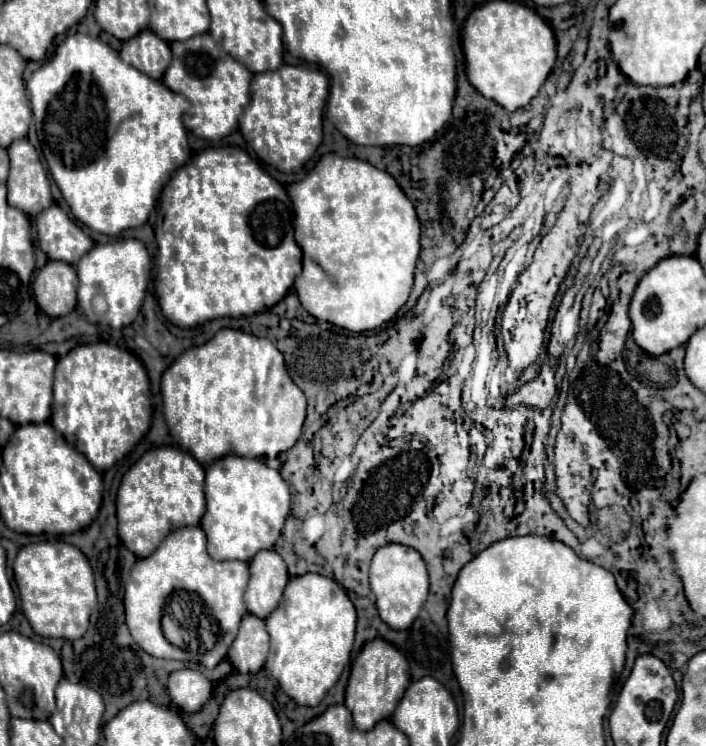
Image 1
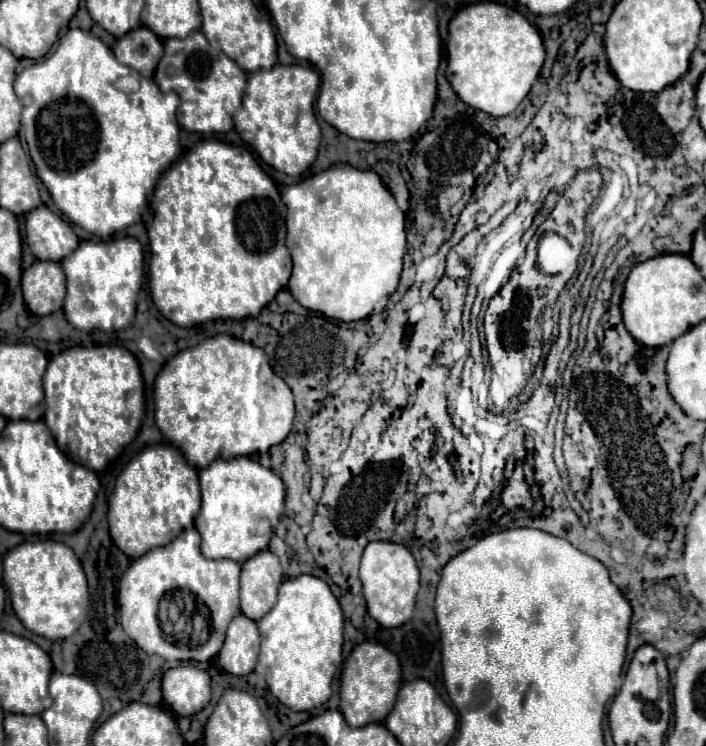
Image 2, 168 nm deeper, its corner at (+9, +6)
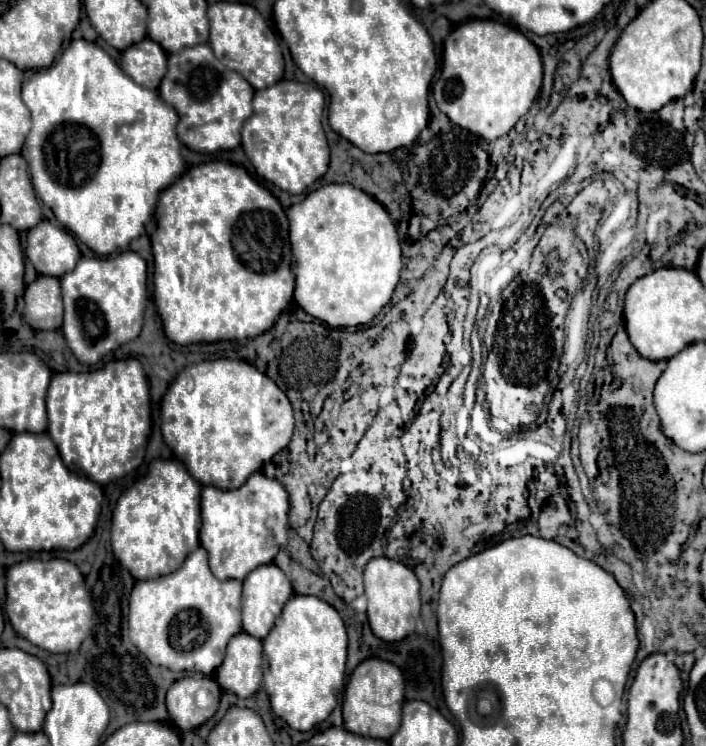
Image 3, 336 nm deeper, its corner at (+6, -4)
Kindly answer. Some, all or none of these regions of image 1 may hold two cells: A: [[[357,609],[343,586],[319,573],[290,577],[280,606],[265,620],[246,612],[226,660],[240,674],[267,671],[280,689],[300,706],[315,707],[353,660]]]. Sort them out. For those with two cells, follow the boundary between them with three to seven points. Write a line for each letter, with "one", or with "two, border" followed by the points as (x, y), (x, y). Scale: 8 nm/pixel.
A: two, border (264, 620), (265, 629), (269, 635), (269, 649), (263, 663), (264, 668)

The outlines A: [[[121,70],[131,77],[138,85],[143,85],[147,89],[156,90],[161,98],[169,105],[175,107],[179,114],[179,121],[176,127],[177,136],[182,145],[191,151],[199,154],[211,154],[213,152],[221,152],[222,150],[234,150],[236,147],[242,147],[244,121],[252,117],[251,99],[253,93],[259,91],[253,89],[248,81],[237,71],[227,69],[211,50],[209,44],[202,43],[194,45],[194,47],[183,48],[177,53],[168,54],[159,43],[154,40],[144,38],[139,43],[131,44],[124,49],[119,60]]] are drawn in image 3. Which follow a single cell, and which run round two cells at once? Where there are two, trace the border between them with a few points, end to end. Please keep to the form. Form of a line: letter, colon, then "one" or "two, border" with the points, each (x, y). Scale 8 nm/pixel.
A: two, border (168, 54), (166, 70), (158, 84), (157, 90)

